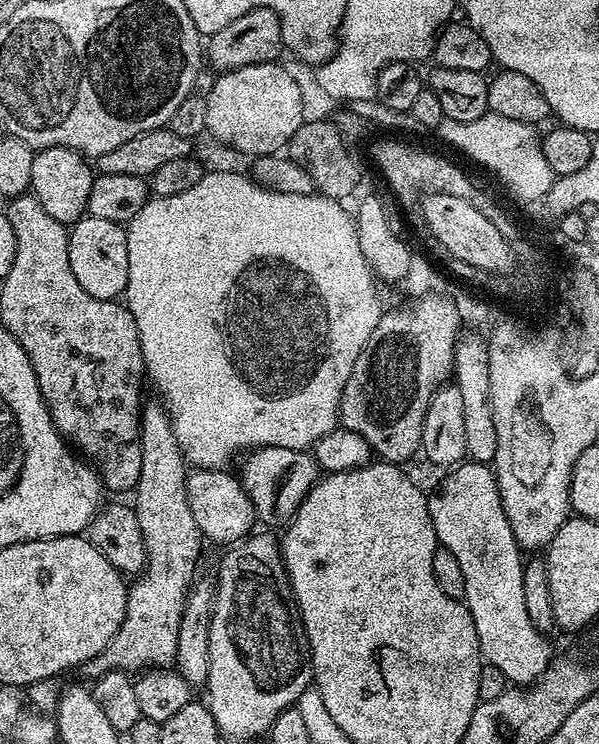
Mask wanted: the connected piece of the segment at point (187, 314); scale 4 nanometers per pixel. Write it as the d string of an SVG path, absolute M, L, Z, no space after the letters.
M205 171L202 182L198 182L198 186L190 186L190 190L182 194L149 199L148 204L142 206L140 213L126 225L130 250L126 306L140 331L147 379L151 383L153 380L157 390L165 396L163 399L170 409L178 446L193 469L224 470L236 455L239 457L258 448L308 450L315 446L324 435L337 427L342 390L346 390L346 382L382 315L380 296L376 293L378 281L362 254L362 246L358 246L353 213L340 208L344 207L341 201L330 200L327 196L270 192L247 175L244 176L236 172Z

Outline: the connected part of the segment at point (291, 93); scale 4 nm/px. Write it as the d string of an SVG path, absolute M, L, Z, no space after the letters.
M273 62L270 64L251 64L250 66L242 66L236 68L232 72L226 72L217 75L216 81L212 84L212 89L206 92L206 132L207 135L212 135L214 139L220 144L225 144L228 148L233 148L236 152L241 152L242 155L248 156L247 158L255 158L257 156L271 156L279 153L281 149L288 143L288 139L294 134L294 130L298 130L298 126L303 124L306 119L306 113L304 113L304 96L300 93L300 84L287 72L284 68L279 68L279 63Z

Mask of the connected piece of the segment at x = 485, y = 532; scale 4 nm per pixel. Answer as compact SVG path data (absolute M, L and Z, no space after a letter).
M464 462L451 469L445 476L448 477L441 482L440 493L437 496L428 496L428 509L437 541L447 552L454 554L462 566L466 582L463 599L476 623L480 655L487 663L498 666L498 670L502 670L505 678L513 685L531 686L548 669L554 652L548 649L548 644L544 641L545 633L537 628L526 608L526 595L523 590L526 557L524 558L525 553L508 521L500 497L500 488L496 484L495 471L486 464Z

